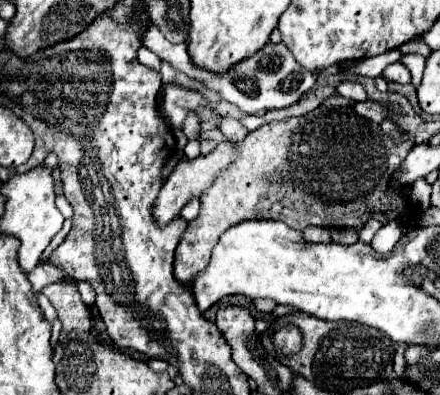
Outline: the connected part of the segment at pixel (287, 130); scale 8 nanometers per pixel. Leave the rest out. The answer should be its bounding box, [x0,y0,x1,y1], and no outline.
[173,107,417,287]

